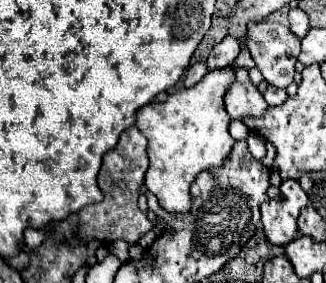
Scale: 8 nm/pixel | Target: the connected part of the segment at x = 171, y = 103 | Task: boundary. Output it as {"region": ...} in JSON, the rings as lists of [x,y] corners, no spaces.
{"region":[[[227,66],[223,70],[207,72],[203,76],[203,80],[199,84],[195,84],[193,88],[181,88],[179,92],[171,94],[163,104],[151,102],[137,112],[137,128],[149,142],[149,162],[151,164],[145,174],[145,186],[151,194],[155,194],[159,198],[159,204],[167,212],[189,212],[189,208],[191,208],[189,188],[191,188],[195,176],[213,166],[223,166],[233,150],[235,140],[229,134],[231,118],[225,112],[223,98],[227,94],[227,88],[235,82],[235,72],[237,72],[237,66]]]}

